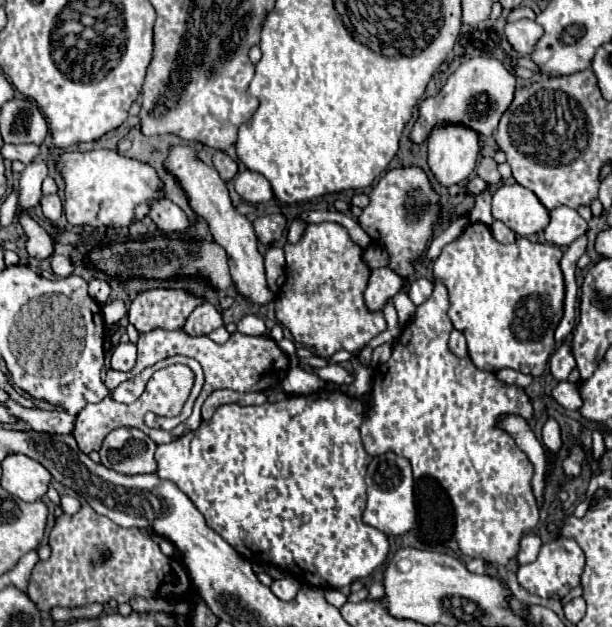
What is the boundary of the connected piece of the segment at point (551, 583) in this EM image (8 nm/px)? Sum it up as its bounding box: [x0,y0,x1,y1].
[518,537,584,599]

